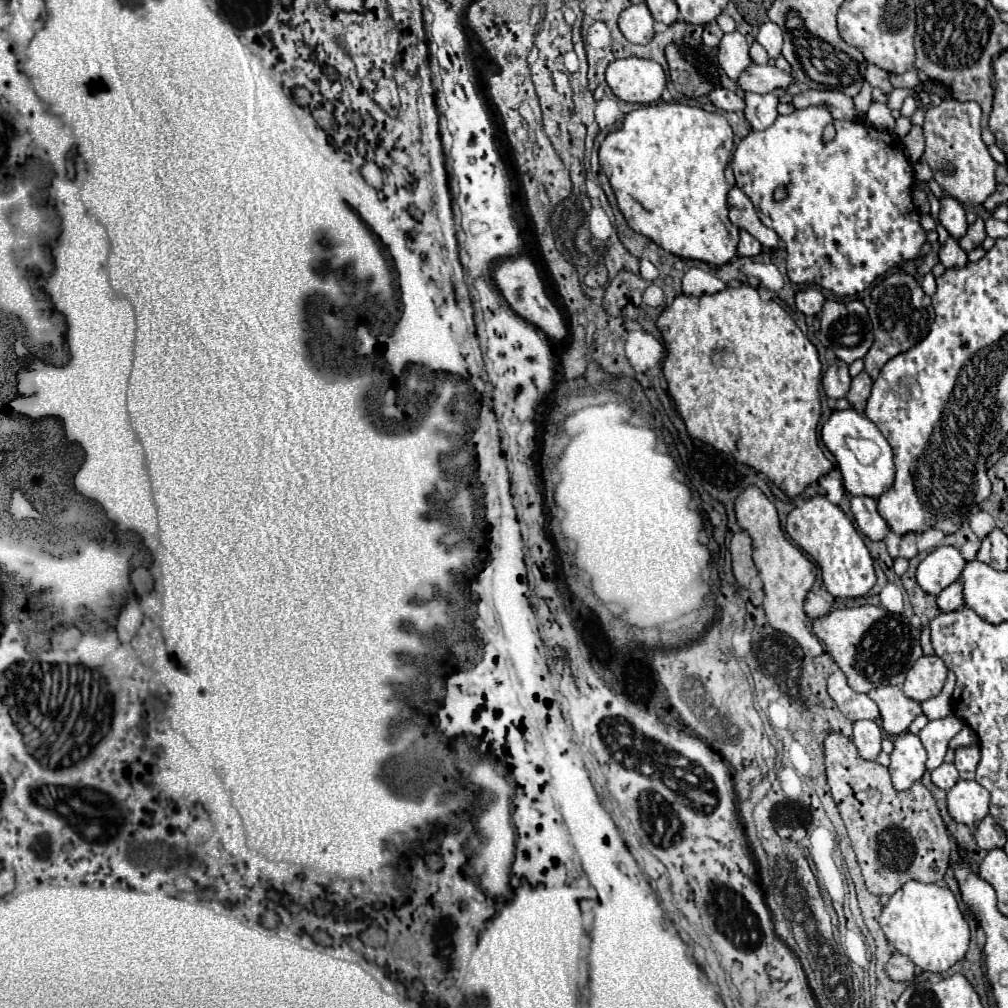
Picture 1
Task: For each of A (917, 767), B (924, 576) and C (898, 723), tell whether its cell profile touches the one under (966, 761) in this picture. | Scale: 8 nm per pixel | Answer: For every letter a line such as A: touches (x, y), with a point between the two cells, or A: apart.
A: apart
B: apart
C: apart

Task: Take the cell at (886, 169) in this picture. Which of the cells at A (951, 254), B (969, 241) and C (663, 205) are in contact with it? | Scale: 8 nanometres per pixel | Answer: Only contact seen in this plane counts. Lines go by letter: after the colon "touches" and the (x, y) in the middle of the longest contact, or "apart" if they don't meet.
A: apart
B: apart
C: touches (731, 155)

